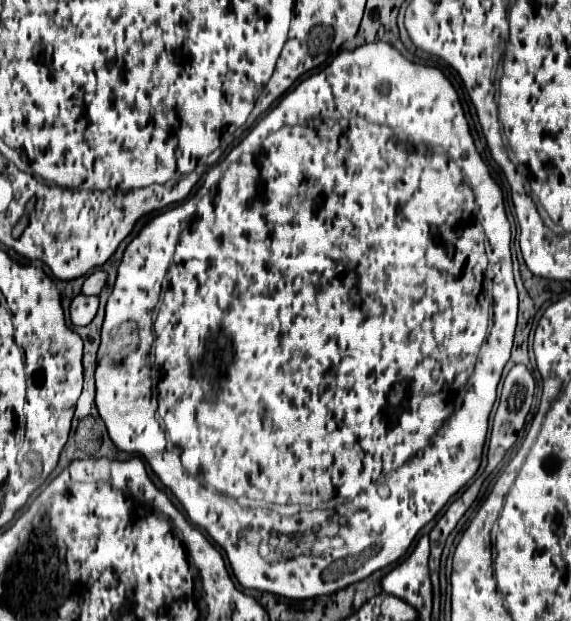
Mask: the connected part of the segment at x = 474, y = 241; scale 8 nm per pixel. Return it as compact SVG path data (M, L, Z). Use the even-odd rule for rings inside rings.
M377 41L377 43L367 43L367 45L361 45L361 47L357 47L357 49L353 49L353 51L341 51L341 53L339 53L339 55L337 55L337 57L335 57L335 59L333 59L333 61L331 61L331 63L329 63L329 65L327 65L327 67L325 67L325 69L323 69L323 71L319 71L319 73L317 73L317 75L311 75L311 77L309 77L309 79L305 79L305 81L301 81L301 83L299 83L299 85L297 85L297 87L295 87L295 89L293 89L293 91L291 91L291 93L287 93L287 95L285 95L285 97L283 97L283 99L281 99L281 103L279 103L279 105L277 105L277 107L275 107L275 109L273 109L273 111L271 111L271 113L269 113L269 115L264 115L264 116L263 116L263 117L261 117L261 118L260 118L260 119L259 119L259 120L258 120L258 121L257 121L257 122L258 122L258 123L256 123L256 124L255 124L255 125L254 125L254 126L253 126L253 127L252 127L252 128L251 128L251 131L250 131L250 132L249 132L249 133L248 133L248 135L247 135L247 136L246 136L246 137L245 137L245 138L244 138L244 139L243 139L243 141L242 141L242 142L241 142L241 143L240 143L240 144L239 144L239 145L237 145L237 146L236 146L236 147L235 147L235 148L233 148L233 149L232 149L232 151L231 151L231 152L230 152L230 153L229 153L229 154L228 154L228 155L226 155L226 156L225 156L225 157L224 157L224 158L223 158L223 159L222 159L222 160L221 160L221 161L219 161L219 162L218 162L218 163L217 163L217 164L215 164L215 165L213 165L213 167L211 167L211 169L209 169L209 171L207 171L207 173L206 173L206 175L205 175L205 176L204 176L204 179L203 179L203 185L201 185L201 187L199 187L199 189L197 189L197 193L195 193L195 195L193 195L193 197L191 197L191 199L187 199L187 201L185 201L185 203L181 203L181 205L177 205L177 207L173 207L173 209L167 209L167 211L165 211L165 213L161 213L161 215L157 215L157 217L153 217L153 219L151 219L151 221L147 221L147 223L145 223L145 225L143 225L143 229L141 229L141 231L139 231L139 235L137 235L137 237L135 237L135 239L133 239L133 241L131 241L131 243L129 243L129 245L127 245L127 249L125 249L125 253L123 253L123 259L121 259L121 263L119 263L119 269L117 269L117 281L115 281L115 285L113 285L113 291L111 291L111 295L109 295L109 299L107 299L107 307L105 307L105 321L103 321L103 329L101 329L101 336L100 336L100 346L99 346L99 349L98 349L98 351L97 351L97 366L96 366L96 370L95 370L95 385L96 385L96 396L95 396L95 405L97 405L97 411L99 411L99 417L101 417L101 419L103 419L103 423L105 423L105 427L107 427L107 433L109 433L109 437L111 437L111 441L113 441L113 445L115 445L115 447L117 447L117 449L119 449L119 451L125 451L125 453L131 453L131 455L141 455L141 457L145 457L145 461L147 461L147 463L149 463L149 465L151 465L151 469L153 469L153 473L155 473L155 475L157 475L157 477L159 477L159 481L161 481L161 483L163 483L163 485L165 485L165 487L167 487L167 489L171 489L171 493L173 493L173 495L175 495L175 497L177 497L177 501L179 501L179 503L181 503L181 505L183 505L183 509L185 509L185 513L187 513L187 517L189 517L189 521L191 521L191 523L193 523L193 525L197 525L197 527L201 527L201 529L205 529L205 531L207 531L207 535L209 535L209 537L211 537L211 539L213 539L213 541L215 541L215 543L217 543L217 545L221 545L221 547L223 547L223 549L225 549L225 553L227 553L227 557L229 557L229 563L231 563L231 569L233 569L233 573L235 573L235 577L237 577L237 581L239 581L239 583L241 583L241 585L243 585L243 587L247 587L247 589L257 589L257 591L267 591L267 593L275 593L275 595L281 595L281 597L287 597L287 599L311 599L311 597L319 597L319 595L329 595L329 593L335 593L335 591L339 591L339 589L343 589L343 587L347 587L347 585L351 585L351 583L357 583L357 581L361 581L361 579L365 579L365 577L369 577L369 575L371 575L371 573L373 573L373 571L377 571L377 569L383 569L383 567L387 567L387 565L391 565L391 563L395 563L395 561L397 561L397 559L401 559L401 557L403 557L403 555L405 555L405 553L407 553L407 549L409 549L409 545L411 545L411 543L413 543L413 539L415 539L415 535L417 535L417 533L419 533L419 529L421 529L421 527L425 527L425 525L427 525L427 523L429 523L429 521L431 521L431 519L433 519L433 517L435 517L435 515L437 515L437 513L439 513L439 511L441 511L441 509L443 509L443 507L445 507L445 503L447 503L447 501L449 501L449 499L451 499L451 497L453 497L453 495L455 495L455 493L457 493L457 491L459 491L459 489L461 489L461 487L465 487L465 485L467 485L467 483L469 483L469 481L471 481L471 477L473 477L473 475L475 475L475 473L477 473L477 469L479 469L479 465L481 465L481 453L483 453L483 445L485 445L485 437L487 437L487 425L489 425L489 413L491 413L491 409L493 409L493 403L495 403L495 391L497 391L497 385L499 385L499 379L501 379L501 373L503 373L503 367L505 367L505 365L507 365L507 361L509 361L509 355L511 355L511 347L513 347L513 340L514 340L514 337L515 337L515 327L516 327L516 325L517 325L517 303L519 303L519 301L517 301L517 287L516 287L516 284L515 284L515 280L514 280L514 274L513 274L513 266L512 266L512 258L511 258L511 247L509 247L509 243L511 243L511 233L509 233L509 221L507 221L507 215L505 215L505 205L503 205L503 193L501 193L501 189L499 189L499 185L497 185L497 183L495 183L495 181L493 181L493 179L491 179L491 175L489 175L489 169L487 169L487 165L485 165L485 163L483 163L483 159L481 159L481 155L479 155L479 153L477 153L477 149L475 149L475 143L473 143L473 137L471 137L471 133L469 133L469 125L467 125L467 119L465 119L465 113L463 113L463 107L461 107L461 103L459 103L459 95L457 95L457 91L455 91L455 89L453 89L453 85L451 85L451 83L449 83L449 79L447 79L447 77L445 77L445 75L443 75L443 73L441 73L441 71L439 71L439 69L437 69L437 67L429 67L429 65L419 65L419 63L411 63L411 61L407 61L407 59L405 59L405 57L403 57L403 55L401 55L401 53L399 53L399 51L397 51L397 49L395 49L395 47L393 47L393 45L389 45L389 43L381 43L381 41ZM127 321L135 321L135 323L137 323L137 331L139 331L139 337L141 337L141 341L139 341L139 345L137 345L137 337L135 337L135 329L129 329L129 327L127 327L127 325L123 325L123 323L127 323ZM119 325L121 325L121 329L117 329L117 333L113 333L113 345L109 345L109 331L111 331L111 329L115 329L115 327L119 327ZM153 343L155 343L155 359L153 359L153 361L151 361L151 345L153 345ZM107 345L109 345L109 347L111 347L111 349L113 349L113 355L117 355L117 357L123 357L123 355L125 355L125 353L131 353L131 355L129 355L129 357L125 357L125 359L123 359L123 361L121 361L121 363L115 363L115 361L113 361L113 359L111 359L111 357L109 357L109 355L107 355ZM257 499L263 499L263 501L265 501L265 503L275 503L275 505L303 505L303 507L311 507L311 509L315 509L315 511L317 511L317 519L315 519L315 521L303 521L303 519L305 519L305 517L303 517L303 515L295 515L295 517L283 517L283 515L279 515L279 513L277 513L277 511L273 511L273 509L267 509L267 507L255 507L255 505L253 505L253 503L251 503L251 501L257 501ZM263 521L265 521L265 523L267 523L267 529L269 529L269 537L267 537L267 539L265 539L265 545L267 545L267 551L269 551L269 553L267 553L267 555L265 555L265 559L263 559L263 557L261 557L261 555L259 555L259 543L261 543L261 537L259 537L259 529L261 529L261 523L263 523ZM333 537L341 537L341 539L343 539L343 541L345 541L345 547L327 547L327 545L331 545L331 543L329 543L329 541L331 541L331 539L333 539Z

